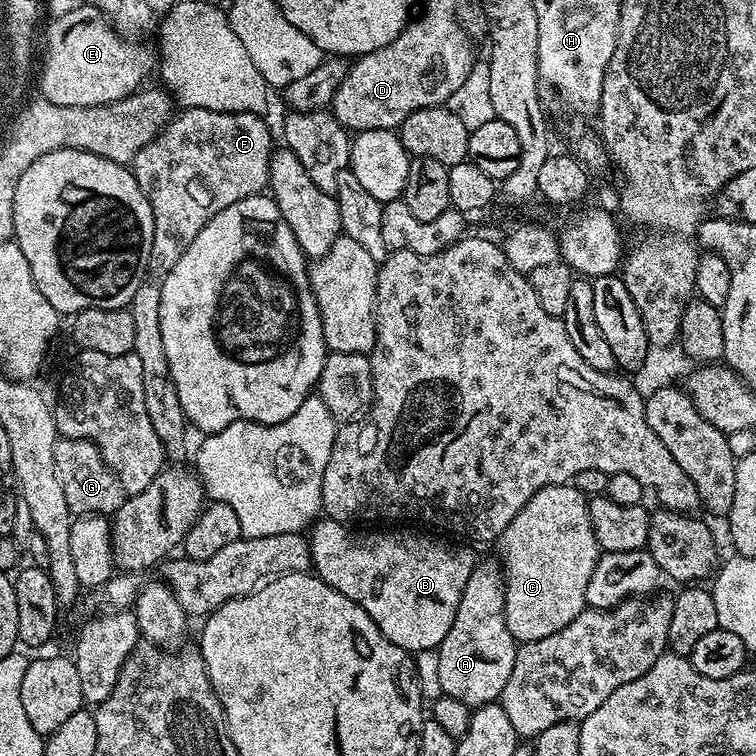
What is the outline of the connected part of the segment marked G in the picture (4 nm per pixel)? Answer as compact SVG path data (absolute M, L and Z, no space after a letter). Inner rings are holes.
M60 436L54 446L54 466L58 466L58 478L62 478L66 490L66 506L70 506L73 517L102 516L108 518L124 505L126 493L122 482L118 482L114 470L106 466L94 442L86 438Z

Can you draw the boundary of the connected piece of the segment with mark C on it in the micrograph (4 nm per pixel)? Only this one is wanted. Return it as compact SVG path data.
M570 482L551 484L538 490L538 494L534 494L518 514L514 514L514 522L502 530L498 541L498 560L505 578L504 613L506 626L516 641L550 638L550 634L558 634L562 626L570 626L570 622L584 611L586 582L590 582L590 574L594 574L594 566L602 554L598 538L594 536L594 526L590 526L588 501L589 497L582 495Z

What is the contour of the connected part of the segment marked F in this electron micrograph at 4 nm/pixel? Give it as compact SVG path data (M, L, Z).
M187 108L177 111L165 124L163 130L155 136L132 160L130 165L134 178L142 191L148 193L148 201L154 214L154 238L150 246L148 272L153 277L163 278L178 258L198 238L198 230L210 222L215 212L234 206L234 202L247 196L259 196L268 188L270 158L274 151L272 132L263 115L252 112L222 113L218 110Z

